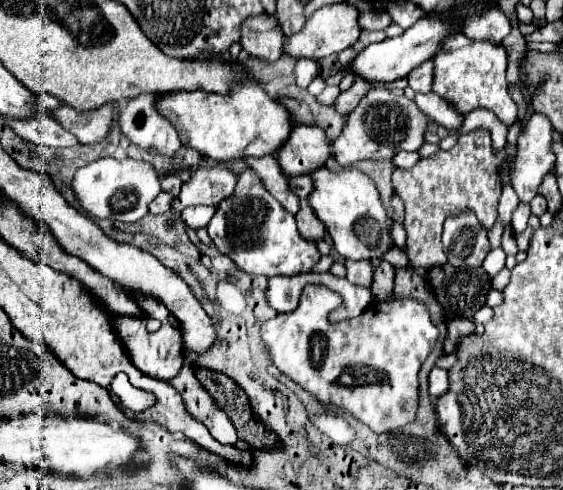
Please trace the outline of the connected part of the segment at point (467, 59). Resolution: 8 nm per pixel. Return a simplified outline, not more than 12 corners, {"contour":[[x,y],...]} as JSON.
{"contour":[[458,34],[434,58],[434,92],[458,114],[516,102],[506,50]]}

